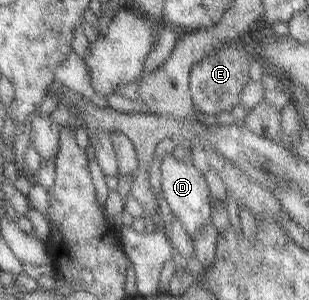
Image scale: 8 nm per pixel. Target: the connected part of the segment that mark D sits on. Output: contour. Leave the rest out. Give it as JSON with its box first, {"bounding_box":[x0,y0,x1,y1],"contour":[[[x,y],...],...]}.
{"bounding_box":[159,152,211,240],"contour":[[[170,152],[166,153],[163,160],[159,162],[159,170],[161,171],[160,194],[168,205],[170,214],[175,216],[192,240],[192,236],[197,234],[202,226],[210,222],[211,196],[205,183],[205,176],[187,160],[175,160]]]}

